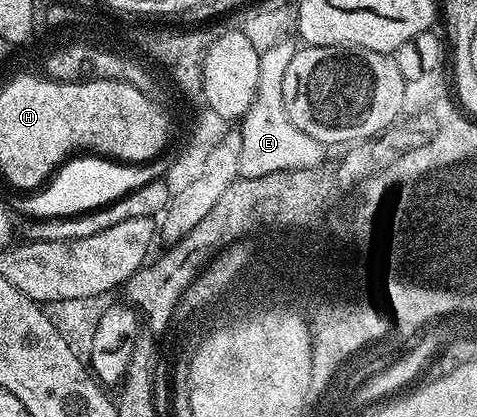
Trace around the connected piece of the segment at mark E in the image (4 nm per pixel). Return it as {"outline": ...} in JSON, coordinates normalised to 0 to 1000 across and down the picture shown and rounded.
{"outline":[[[589,94],[547,125],[543,209],[535,237],[501,295],[505,321],[501,415],[503,427],[543,427],[593,408],[660,403],[679,393],[683,350],[629,314],[602,273],[593,245],[593,187],[602,156],[616,139],[623,113],[606,94]]]}

